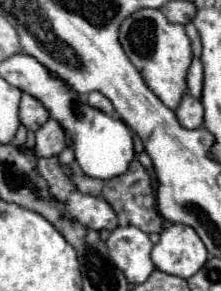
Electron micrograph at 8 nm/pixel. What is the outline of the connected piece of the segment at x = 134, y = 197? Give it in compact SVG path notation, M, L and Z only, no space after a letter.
M137 159L131 163L127 173L123 173L123 175L119 175L115 179L109 179L109 181L91 179L91 177L87 177L83 173L71 173L69 179L73 181L73 185L81 193L93 195L93 197L99 197L99 199L107 201L113 207L113 211L117 213L117 219L119 219L121 227L125 227L129 223L129 225L139 227L145 233L161 233L163 231L163 217L157 211L157 201L155 201L155 191L153 191L151 177Z

